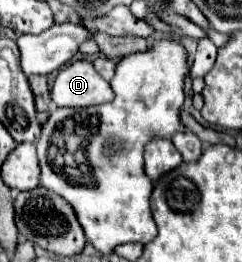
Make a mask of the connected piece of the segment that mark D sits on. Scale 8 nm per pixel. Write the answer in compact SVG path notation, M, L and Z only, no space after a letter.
M79 59L63 67L53 83L51 99L57 107L89 107L111 101L111 85L95 71L93 63Z

